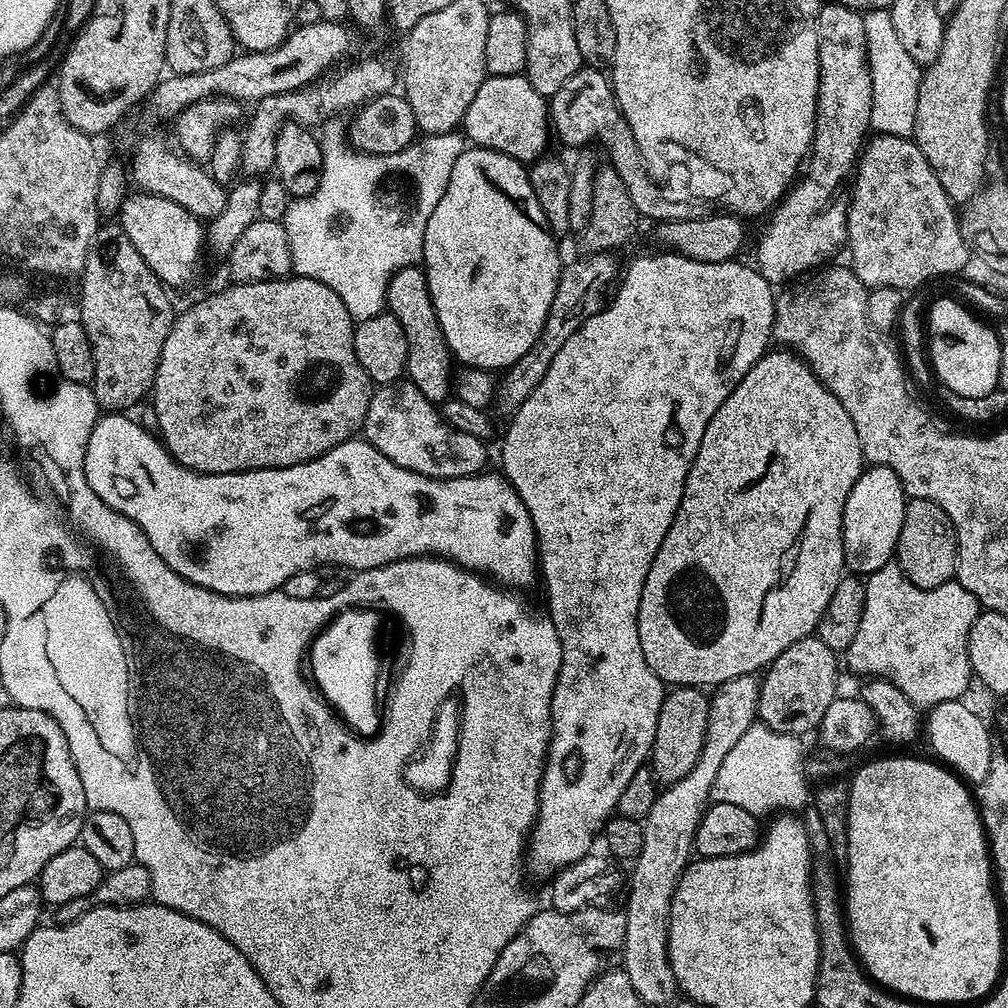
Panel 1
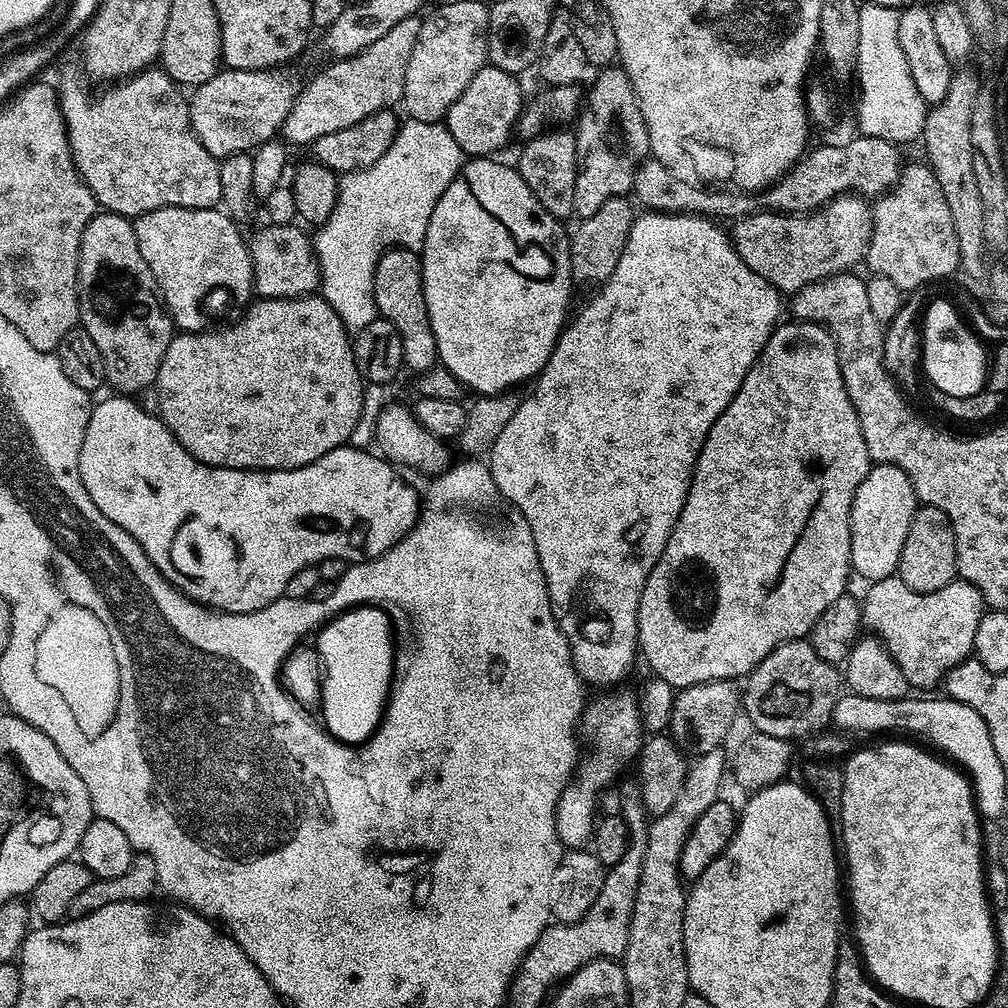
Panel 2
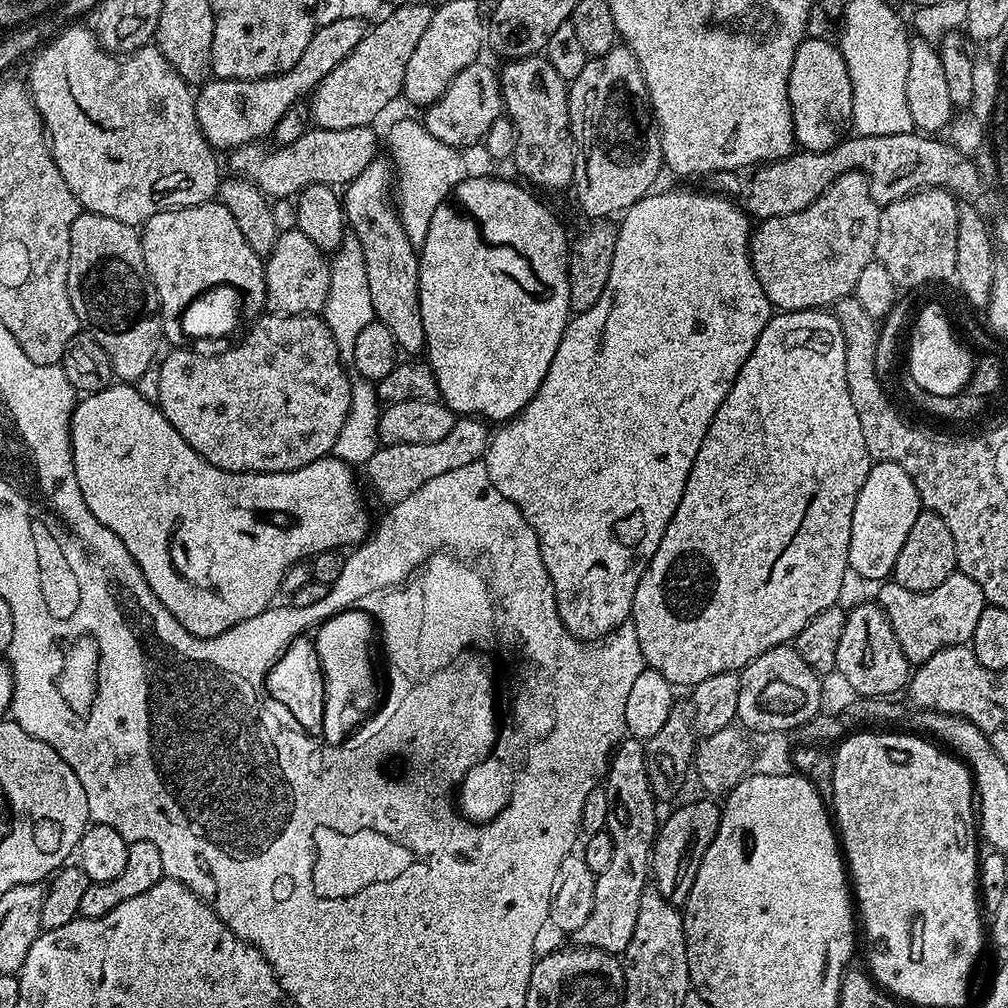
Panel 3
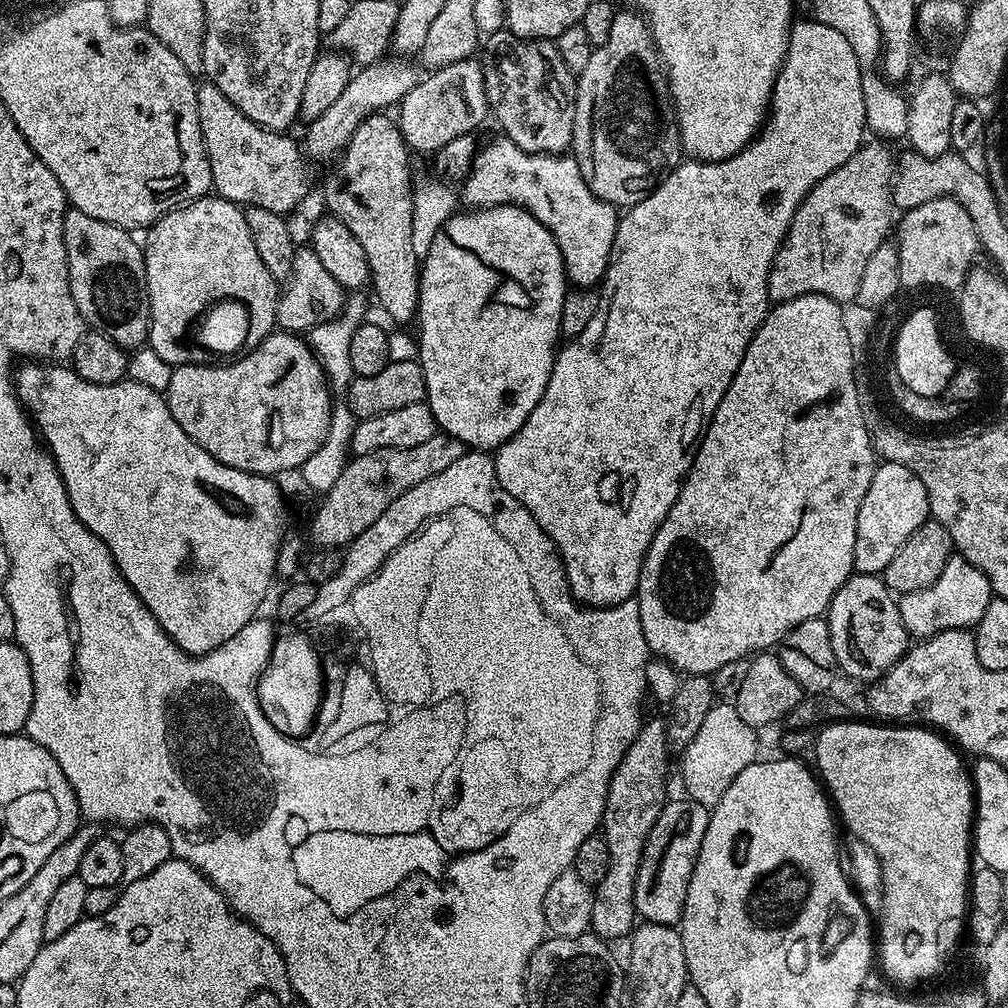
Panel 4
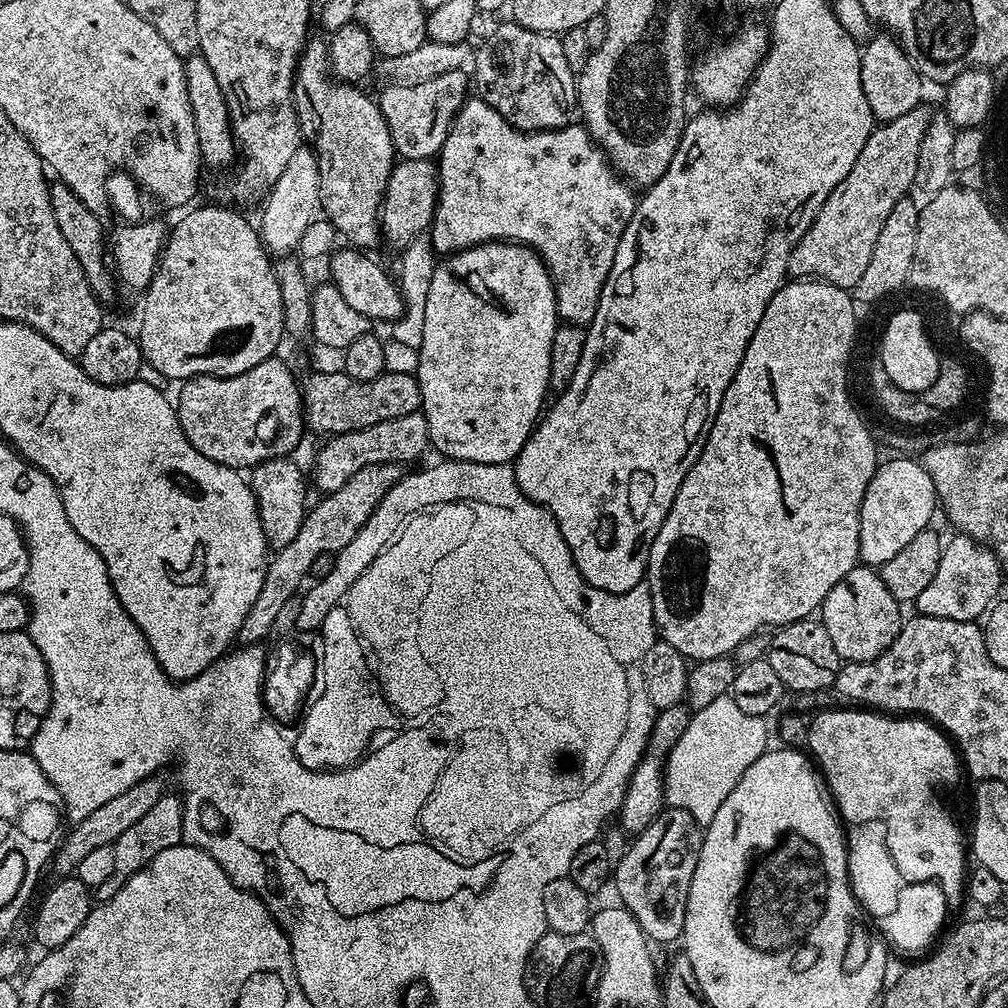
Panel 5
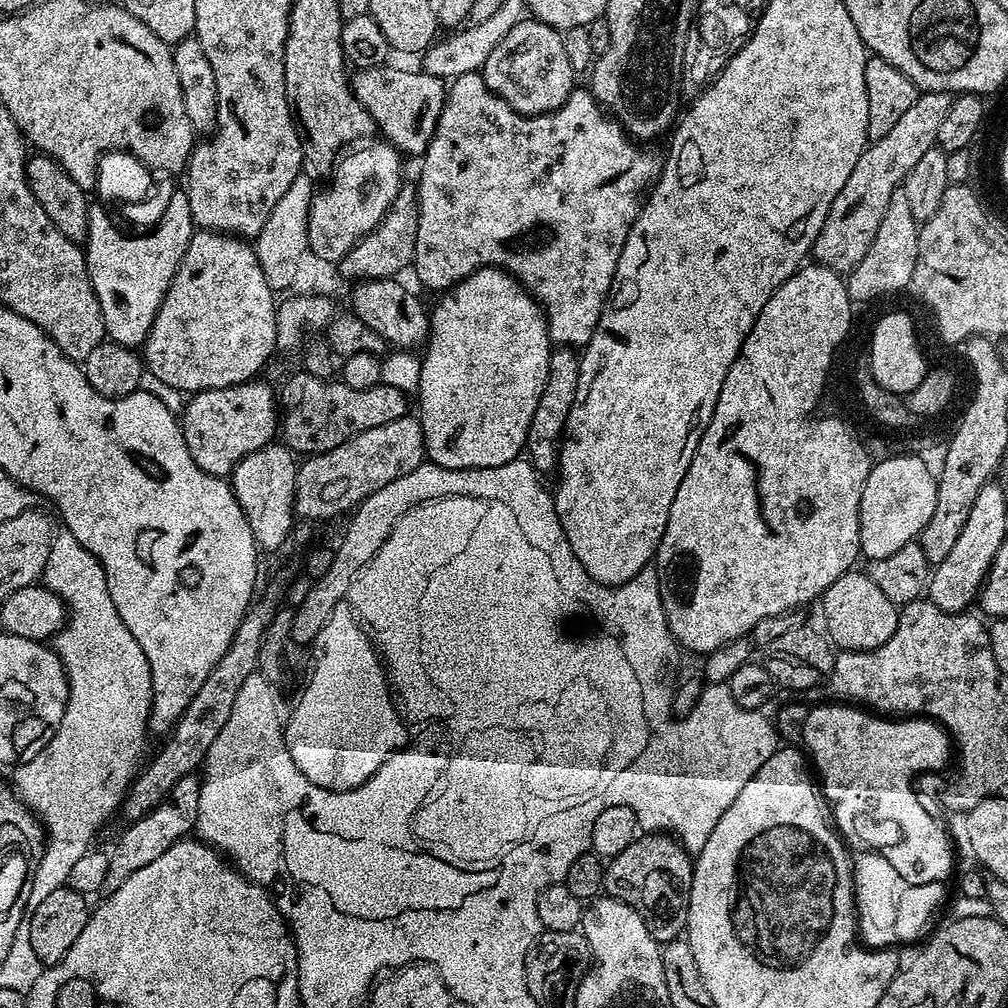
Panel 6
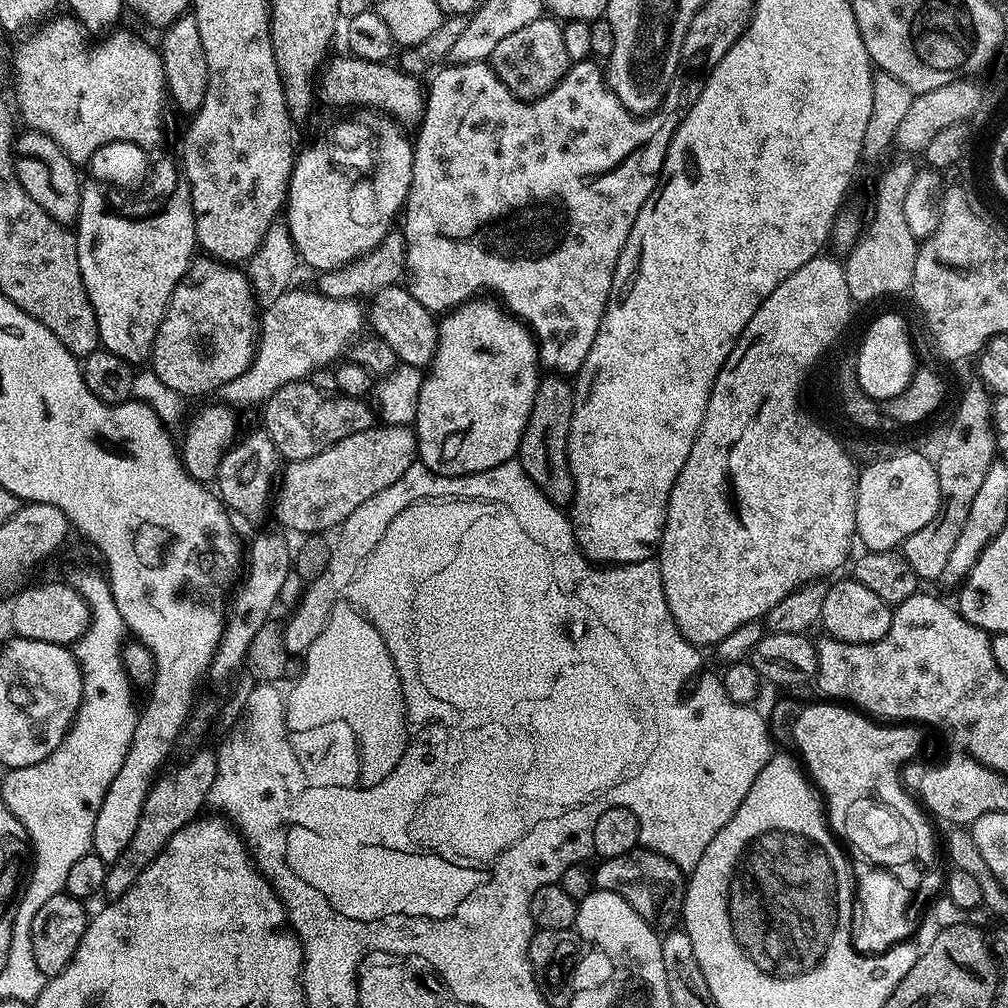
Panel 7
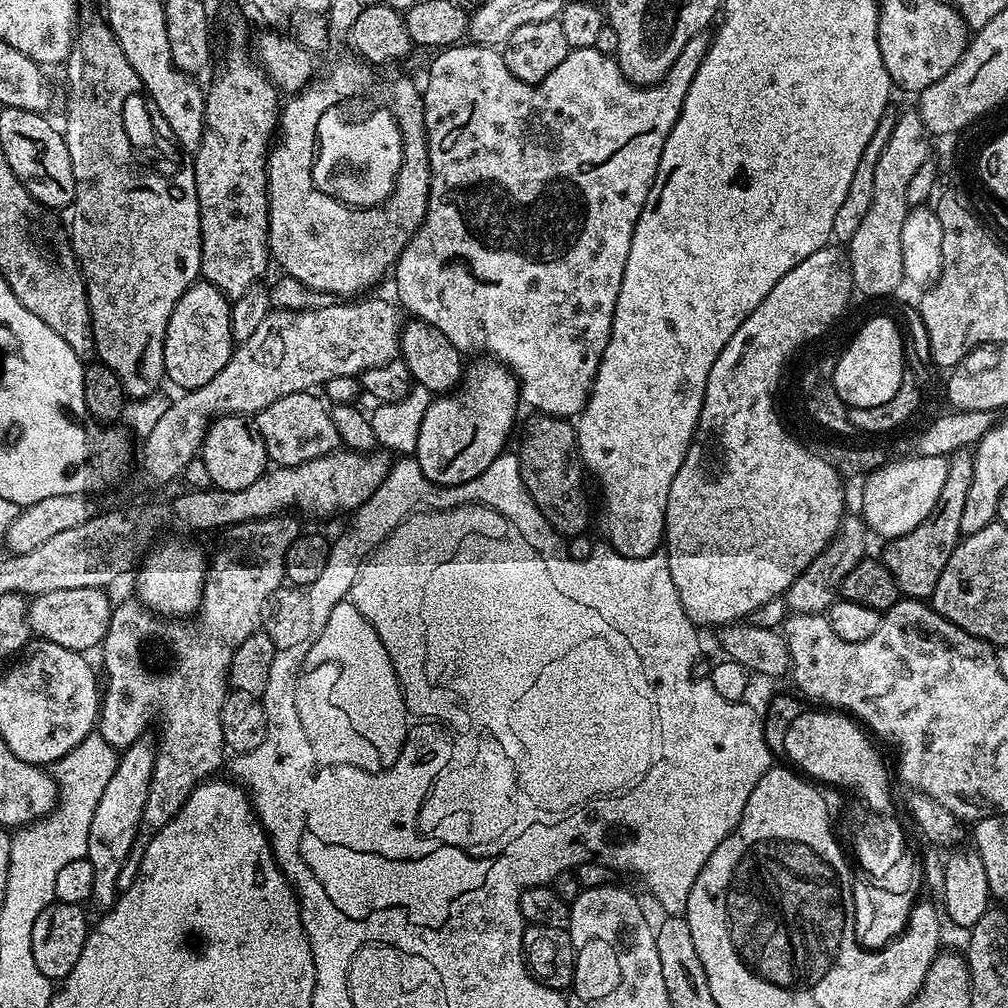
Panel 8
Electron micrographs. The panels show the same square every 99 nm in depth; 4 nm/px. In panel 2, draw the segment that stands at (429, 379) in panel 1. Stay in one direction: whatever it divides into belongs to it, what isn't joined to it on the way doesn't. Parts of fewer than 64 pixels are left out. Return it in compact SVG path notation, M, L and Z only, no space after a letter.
M394 247L381 254L374 270L374 302L377 313L392 323L402 338L404 368L412 371L412 374L419 374L437 367L438 346L430 326L430 314L426 310L422 266L417 253L409 248Z

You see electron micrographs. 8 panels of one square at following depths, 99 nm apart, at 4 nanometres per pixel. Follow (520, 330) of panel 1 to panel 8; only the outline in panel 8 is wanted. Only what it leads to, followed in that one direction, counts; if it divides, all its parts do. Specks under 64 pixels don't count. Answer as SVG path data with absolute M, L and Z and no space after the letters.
M491 358L477 360L480 360L477 364L467 365L462 383L455 391L430 400L422 420L414 458L432 484L449 488L470 482L509 447L508 435L516 411L522 408L520 382L507 364Z

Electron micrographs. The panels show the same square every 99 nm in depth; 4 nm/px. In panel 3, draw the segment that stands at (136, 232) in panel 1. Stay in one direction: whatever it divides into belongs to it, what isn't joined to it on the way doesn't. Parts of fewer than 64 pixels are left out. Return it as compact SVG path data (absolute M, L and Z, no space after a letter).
M209 202L189 208L165 208L142 225L140 241L146 270L160 299L160 318L164 321L167 339L181 339L180 315L186 310L188 300L192 300L204 284L212 284L212 280L232 280L232 284L240 284L240 288L248 292L248 312L259 317L265 311L264 260L250 248L238 230L234 215L224 204Z

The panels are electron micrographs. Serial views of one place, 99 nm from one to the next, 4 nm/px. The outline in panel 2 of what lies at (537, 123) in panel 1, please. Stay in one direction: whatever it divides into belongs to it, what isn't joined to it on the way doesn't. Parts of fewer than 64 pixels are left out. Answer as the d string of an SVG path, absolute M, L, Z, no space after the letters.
M486 66L482 70L478 70L478 74L474 74L474 82L470 82L470 86L466 86L466 90L462 90L462 98L458 98L458 102L454 102L454 106L450 106L446 126L450 130L454 142L458 142L458 146L464 151L465 157L488 158L496 154L499 148L507 146L508 139L512 136L512 128L514 132L514 125L521 119L521 111L526 104L526 97L524 98L520 93L520 84L516 80L519 79L513 73Z

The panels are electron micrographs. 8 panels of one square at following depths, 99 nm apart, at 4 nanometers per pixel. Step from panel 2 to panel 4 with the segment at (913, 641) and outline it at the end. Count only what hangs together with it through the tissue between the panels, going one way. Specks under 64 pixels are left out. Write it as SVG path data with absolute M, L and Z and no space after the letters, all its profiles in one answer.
M954 554L946 562L938 582L926 586L922 590L903 593L898 603L902 622L906 626L909 637L927 638L955 628L975 629L976 623L986 614L986 606L994 599L994 593L988 575L974 567L970 561L959 554Z

